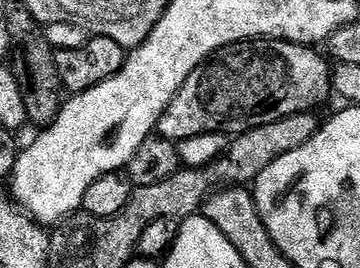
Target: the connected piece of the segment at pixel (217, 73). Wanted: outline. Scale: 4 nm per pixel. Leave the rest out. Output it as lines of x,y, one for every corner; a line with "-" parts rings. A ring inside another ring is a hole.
248,39
244,43
232,43
224,47
207,63
198,65
198,69
194,69
190,77
186,77
182,89
178,89
178,93
162,113
158,124
159,138
179,141
198,137
202,133
223,133
235,137
243,131
266,125
270,121
278,121
282,117
290,117
303,111
315,112
315,107
326,102
332,91
329,60
316,51
319,50
303,43
291,43
288,39

